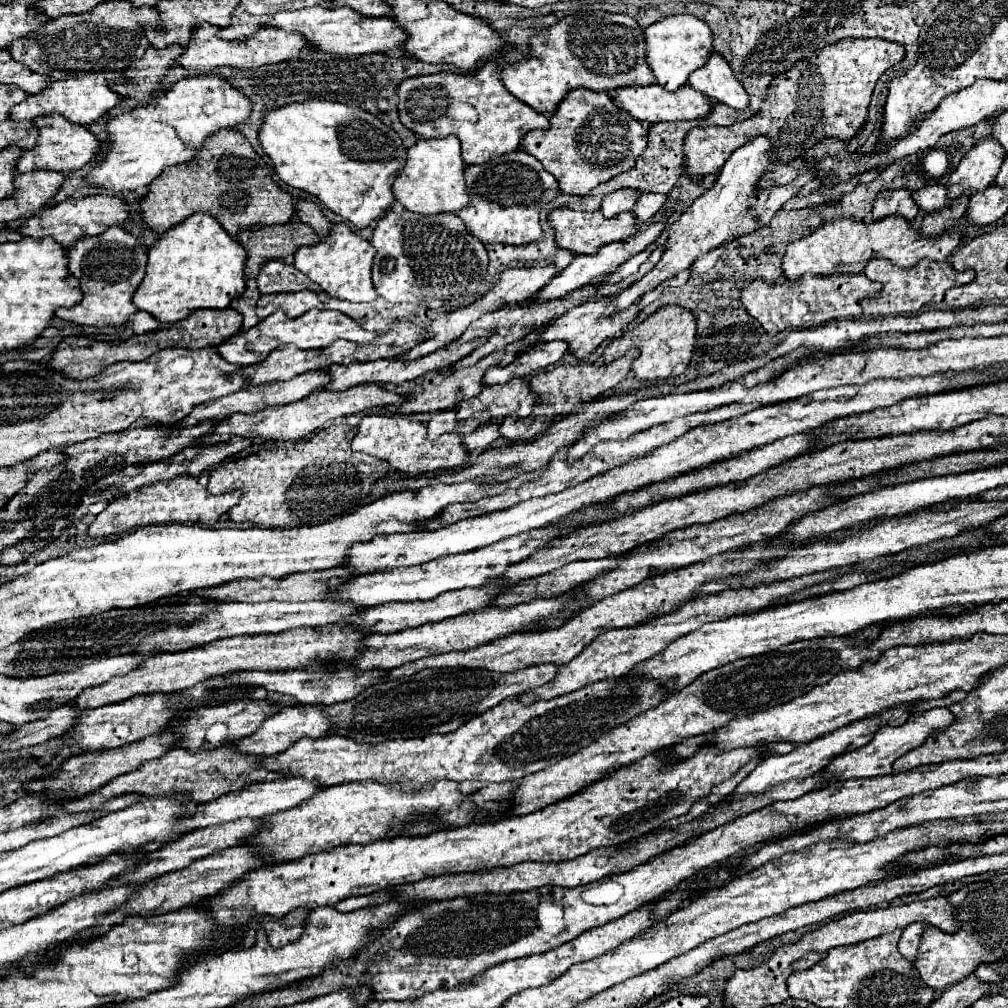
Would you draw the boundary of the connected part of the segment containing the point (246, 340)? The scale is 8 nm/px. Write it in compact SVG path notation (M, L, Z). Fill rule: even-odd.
M309 310L309 312L301 314L299 318L287 318L283 312L275 312L267 320L261 320L259 324L255 324L253 328L239 332L239 334L231 336L229 340L225 340L219 346L219 354L231 364L249 366L255 362L263 362L263 358L267 358L267 354L271 350L289 346L289 344L295 344L297 348L303 348L303 350L317 350L317 348L325 348L325 346L333 344L339 338L351 340L357 344L367 344L379 336L381 336L379 332L369 332L363 326L359 326L359 322L353 320L351 316L347 316L343 312L335 312L335 310Z

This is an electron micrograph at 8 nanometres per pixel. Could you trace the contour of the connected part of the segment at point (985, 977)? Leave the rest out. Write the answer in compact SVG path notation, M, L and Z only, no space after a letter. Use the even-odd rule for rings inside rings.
M983 964L983 966L979 966L979 968L975 970L975 976L979 978L979 982L991 984L991 986L999 986L999 984L1001 984L1001 978L999 978L995 966L987 966L987 964Z

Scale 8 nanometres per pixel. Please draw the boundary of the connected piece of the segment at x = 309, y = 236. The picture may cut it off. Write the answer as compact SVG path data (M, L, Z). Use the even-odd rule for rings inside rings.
M291 220L287 224L281 226L257 226L257 228L245 228L241 230L235 240L241 242L241 246L247 250L247 268L245 268L245 276L247 278L257 278L259 272L263 270L263 266L271 260L279 260L279 262L293 262L293 254L297 248L301 246L315 246L321 242L321 238L315 234L315 230L299 220Z

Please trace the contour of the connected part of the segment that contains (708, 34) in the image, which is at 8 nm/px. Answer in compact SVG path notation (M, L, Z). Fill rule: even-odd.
M691 14L667 16L651 24L649 28L645 28L645 38L647 38L647 62L657 78L657 84L661 84L669 92L677 90L679 86L685 86L689 74L699 70L711 58L713 32L707 22Z

